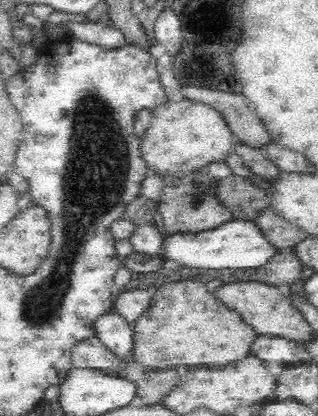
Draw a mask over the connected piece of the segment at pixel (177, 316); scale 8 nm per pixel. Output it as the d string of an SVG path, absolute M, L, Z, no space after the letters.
M189 279L165 283L152 291L148 309L132 325L135 361L147 368L179 367L207 364L220 368L251 355L251 345L260 335L229 305L210 291L207 281Z

